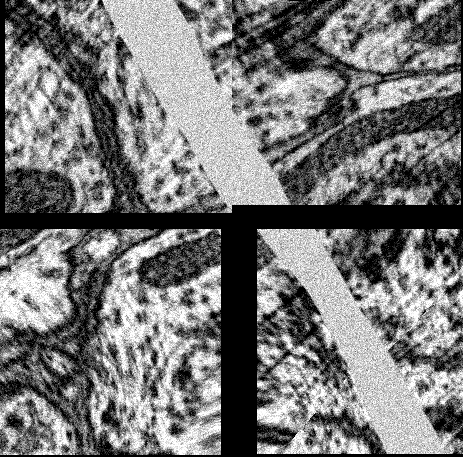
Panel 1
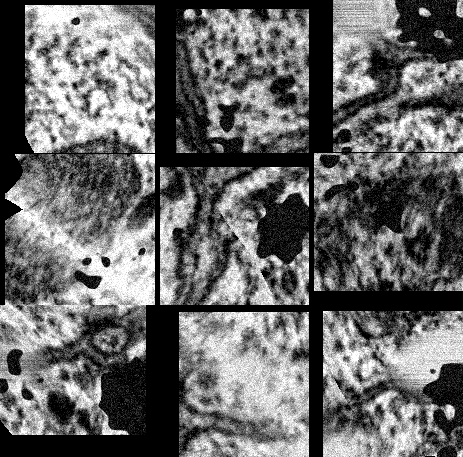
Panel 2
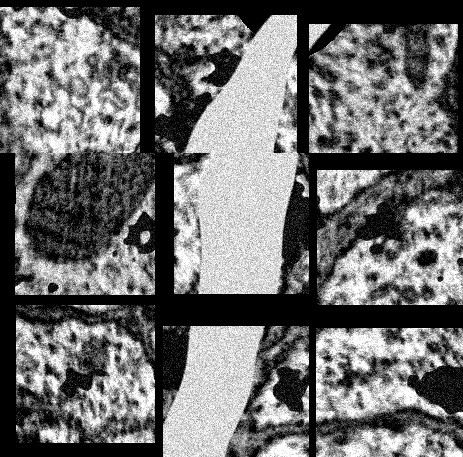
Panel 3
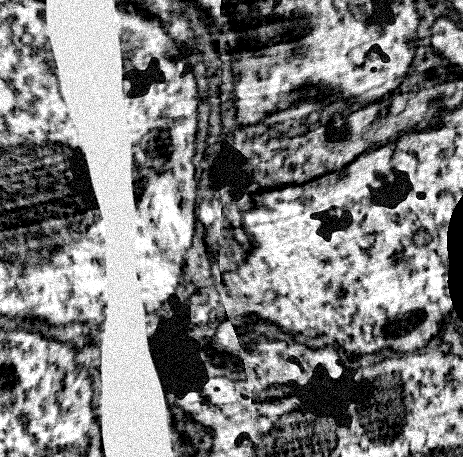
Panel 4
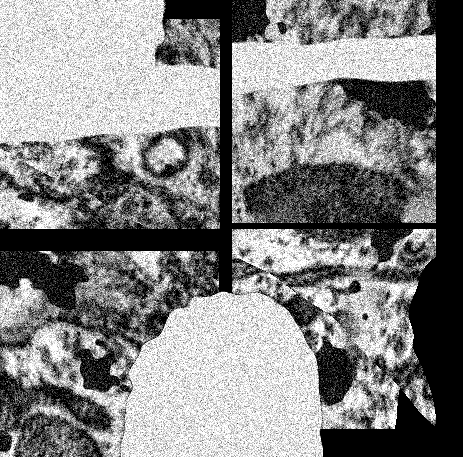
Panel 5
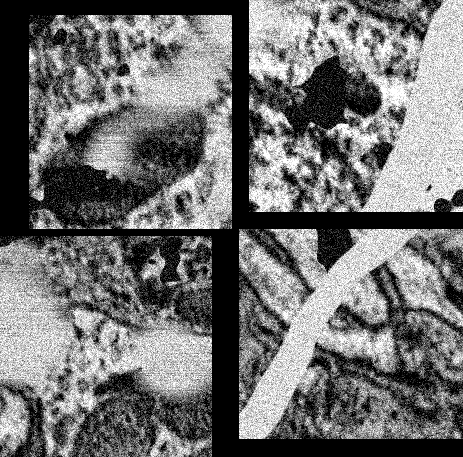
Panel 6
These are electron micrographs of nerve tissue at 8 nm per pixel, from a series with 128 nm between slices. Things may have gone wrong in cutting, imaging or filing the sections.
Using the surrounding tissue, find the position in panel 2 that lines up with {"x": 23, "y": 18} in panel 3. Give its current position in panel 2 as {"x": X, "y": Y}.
{"x": 55, "y": 16}

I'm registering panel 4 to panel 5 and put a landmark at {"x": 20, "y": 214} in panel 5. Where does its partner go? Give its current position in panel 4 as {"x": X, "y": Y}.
{"x": 357, "y": 228}

